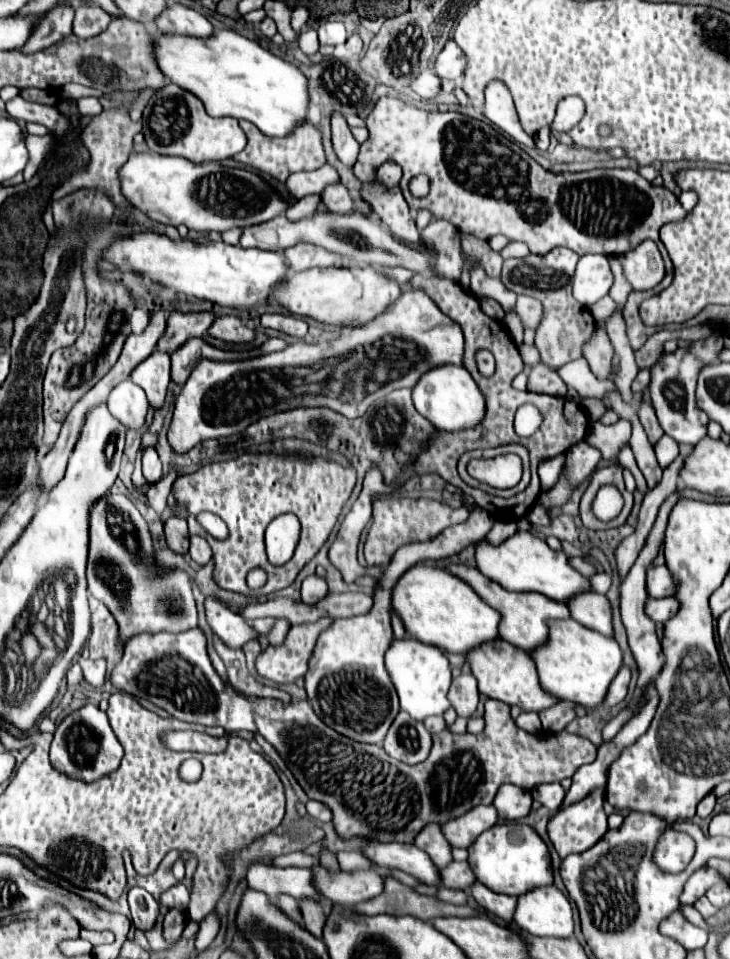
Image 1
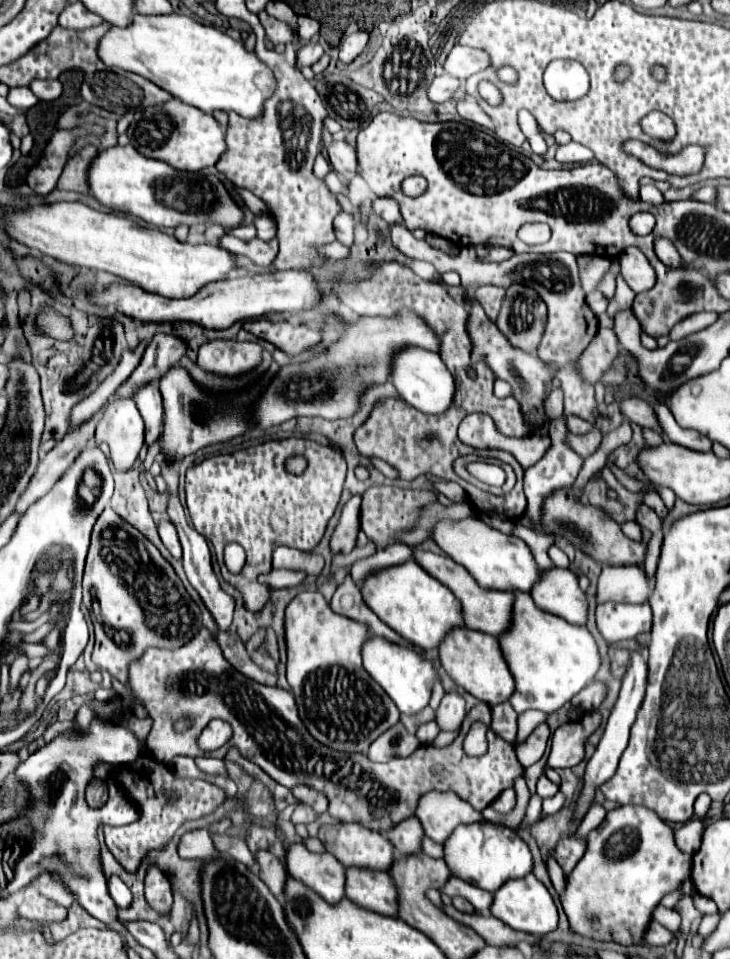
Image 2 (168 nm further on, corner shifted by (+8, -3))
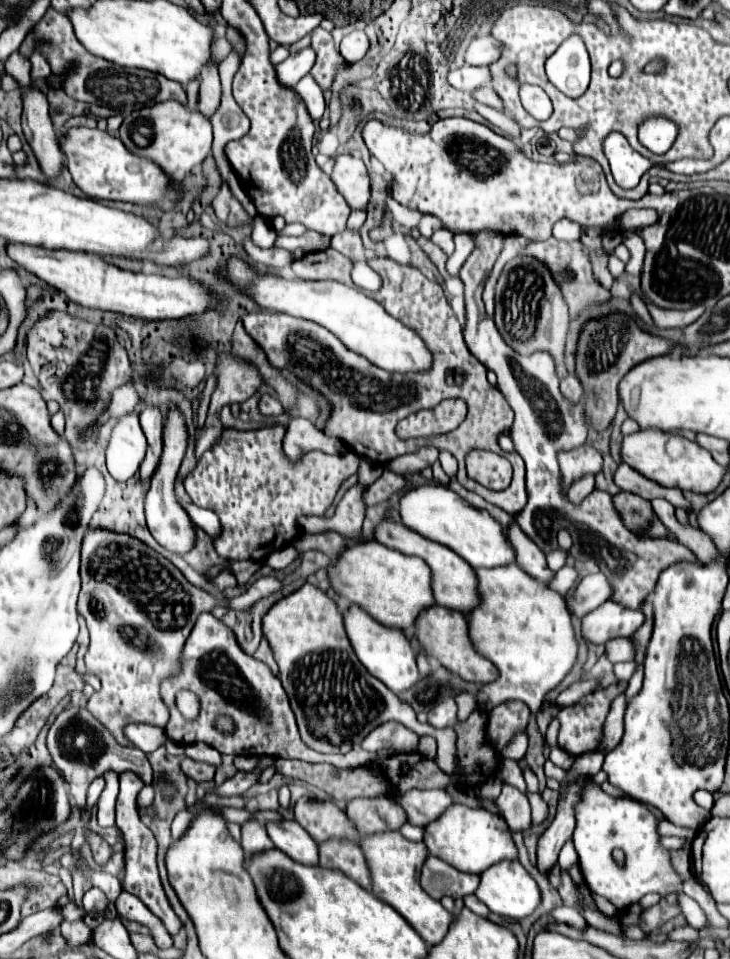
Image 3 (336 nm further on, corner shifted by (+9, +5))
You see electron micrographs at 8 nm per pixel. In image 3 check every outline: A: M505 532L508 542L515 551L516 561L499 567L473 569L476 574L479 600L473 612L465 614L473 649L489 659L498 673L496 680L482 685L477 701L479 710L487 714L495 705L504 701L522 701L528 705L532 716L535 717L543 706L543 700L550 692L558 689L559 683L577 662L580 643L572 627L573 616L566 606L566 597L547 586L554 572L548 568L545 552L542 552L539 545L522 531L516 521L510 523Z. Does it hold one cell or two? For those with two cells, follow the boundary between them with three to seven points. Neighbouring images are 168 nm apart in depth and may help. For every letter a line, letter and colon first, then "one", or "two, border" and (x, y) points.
A: two, border (515, 561), (527, 574), (546, 584)

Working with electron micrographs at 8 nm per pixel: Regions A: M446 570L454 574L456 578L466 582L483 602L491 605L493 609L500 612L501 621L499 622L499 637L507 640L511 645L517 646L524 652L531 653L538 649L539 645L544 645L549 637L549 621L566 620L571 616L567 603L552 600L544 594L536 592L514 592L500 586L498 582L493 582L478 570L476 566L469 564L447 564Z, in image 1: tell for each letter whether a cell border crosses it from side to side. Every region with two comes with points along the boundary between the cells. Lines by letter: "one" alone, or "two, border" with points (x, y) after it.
A: one

